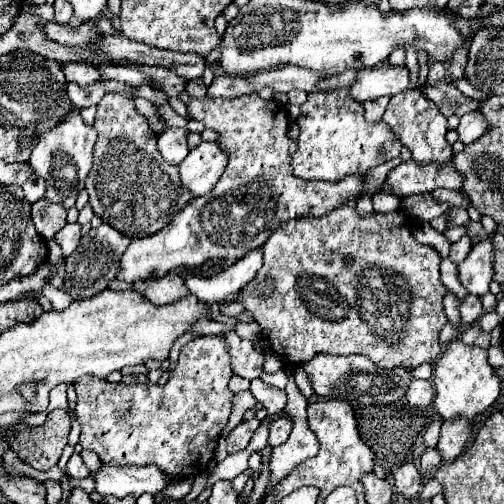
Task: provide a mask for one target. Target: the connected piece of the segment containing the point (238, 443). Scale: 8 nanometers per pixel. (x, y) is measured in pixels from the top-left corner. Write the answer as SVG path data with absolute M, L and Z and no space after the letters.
M252 418L248 422L240 422L234 430L228 432L226 436L226 444L228 444L228 454L234 454L234 452L240 452L248 446L254 430L260 426L260 420L258 418Z

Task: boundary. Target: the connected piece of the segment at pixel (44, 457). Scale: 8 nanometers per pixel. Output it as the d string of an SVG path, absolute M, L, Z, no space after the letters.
M68 410L48 412L46 422L38 428L24 428L24 432L16 432L16 440L12 440L12 450L20 458L20 462L36 468L50 470L58 464L64 446L68 444L70 434L70 414Z

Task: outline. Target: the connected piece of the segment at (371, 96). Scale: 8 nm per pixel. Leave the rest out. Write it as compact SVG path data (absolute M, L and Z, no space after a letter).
M392 64L380 68L366 68L356 74L354 84L350 86L350 96L360 104L376 100L380 96L394 96L408 88L408 70Z

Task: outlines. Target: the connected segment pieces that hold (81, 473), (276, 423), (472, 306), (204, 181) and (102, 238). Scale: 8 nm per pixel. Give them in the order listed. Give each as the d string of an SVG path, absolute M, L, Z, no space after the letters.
M74 454L74 456L70 458L66 472L68 472L68 476L70 476L70 478L88 478L88 476L90 476L90 472L88 472L86 464L82 462L82 458L80 458L78 454Z
M278 416L278 418L274 418L272 422L270 422L270 426L268 426L268 432L270 432L270 436L268 436L268 446L280 446L280 444L284 444L284 440L288 440L288 436L290 436L290 430L292 430L292 420L286 420L286 418L282 418L282 416Z
M468 294L464 300L460 300L460 314L462 314L462 324L474 324L484 314L480 298Z
M202 142L180 164L182 184L190 188L194 196L208 194L222 176L228 162L228 154L218 142Z
M100 224L98 228L92 228L86 236L80 238L80 244L76 250L66 258L66 272L64 272L64 284L60 290L72 296L72 300L86 300L102 290L108 288L108 282L116 276L116 268L120 268L120 256L128 248L130 238L122 236L108 224Z

